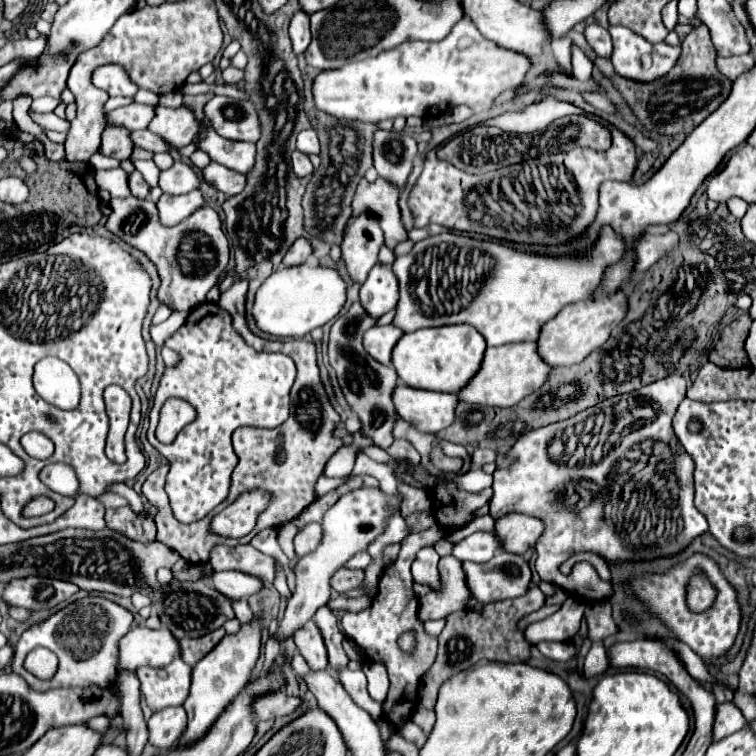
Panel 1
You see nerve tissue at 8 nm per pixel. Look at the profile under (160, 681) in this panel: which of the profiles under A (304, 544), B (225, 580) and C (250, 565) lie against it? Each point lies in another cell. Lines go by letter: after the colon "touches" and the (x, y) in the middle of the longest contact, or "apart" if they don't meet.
A: apart
B: apart
C: apart

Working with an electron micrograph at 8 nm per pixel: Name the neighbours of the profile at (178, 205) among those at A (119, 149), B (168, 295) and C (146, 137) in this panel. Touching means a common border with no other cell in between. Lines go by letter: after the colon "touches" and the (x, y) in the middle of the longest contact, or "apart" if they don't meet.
A: apart
B: touches (176, 223)
C: apart

